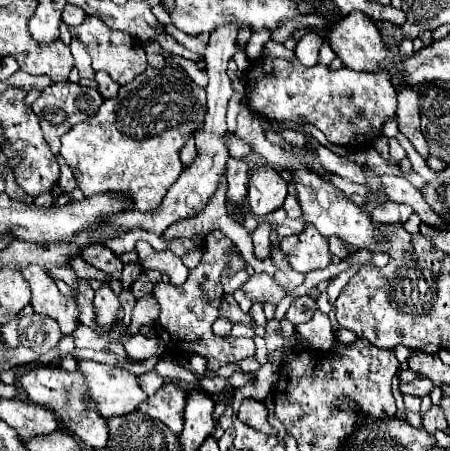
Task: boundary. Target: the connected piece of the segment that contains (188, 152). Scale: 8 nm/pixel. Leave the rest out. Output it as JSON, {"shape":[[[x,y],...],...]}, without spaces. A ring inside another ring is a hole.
{"shape":[[[192,135],[187,140],[182,150],[180,151],[180,158],[183,164],[186,167],[188,167],[194,161],[196,155],[197,155],[197,149],[196,149],[196,144],[195,144],[195,138],[194,138],[194,135]]]}

